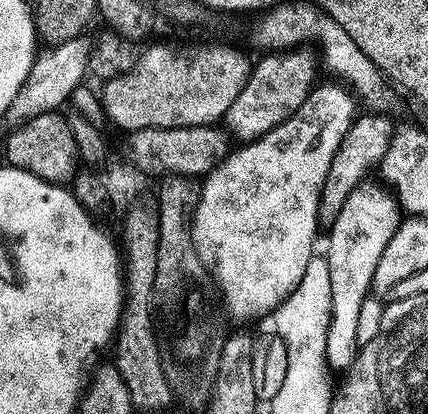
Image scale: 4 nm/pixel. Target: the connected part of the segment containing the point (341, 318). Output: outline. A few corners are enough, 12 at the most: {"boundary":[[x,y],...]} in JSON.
{"boundary":[[372,179],[347,195],[328,230],[330,368],[357,354],[359,310],[401,222]]}

